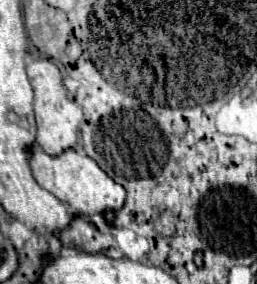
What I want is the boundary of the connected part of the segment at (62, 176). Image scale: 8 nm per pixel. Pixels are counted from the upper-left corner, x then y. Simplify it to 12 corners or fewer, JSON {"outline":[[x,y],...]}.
{"outline":[[34,150],[36,182],[76,215],[116,212],[126,190],[90,156]]}

